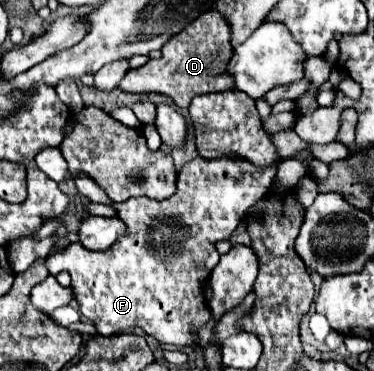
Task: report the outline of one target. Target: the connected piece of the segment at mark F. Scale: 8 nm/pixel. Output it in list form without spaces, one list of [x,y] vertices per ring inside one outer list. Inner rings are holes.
[[[196,157],[188,161],[178,173],[178,191],[170,199],[154,201],[148,197],[133,197],[124,203],[114,203],[118,219],[126,223],[126,233],[110,249],[90,253],[81,243],[71,243],[62,251],[46,257],[48,271],[68,271],[72,275],[72,291],[80,305],[80,311],[88,321],[94,323],[98,335],[113,335],[130,327],[140,327],[146,335],[154,337],[160,343],[192,347],[196,351],[200,347],[198,331],[210,319],[204,289],[214,265],[220,259],[216,243],[230,239],[234,229],[240,225],[246,209],[268,193],[274,175],[276,167],[264,167],[264,171],[256,171],[256,167],[252,167],[252,163],[244,163],[244,159],[206,161],[202,157]],[[186,205],[192,207],[192,213],[186,213],[182,209]]]

